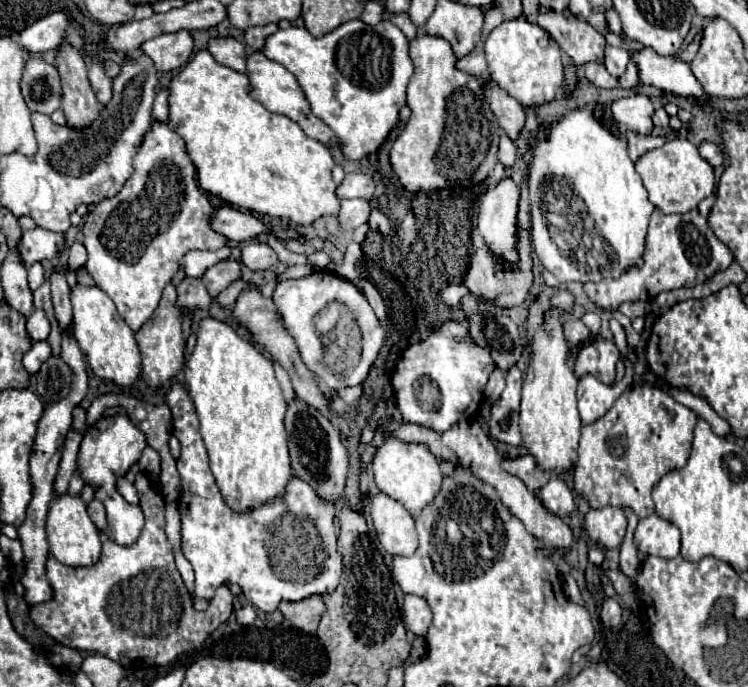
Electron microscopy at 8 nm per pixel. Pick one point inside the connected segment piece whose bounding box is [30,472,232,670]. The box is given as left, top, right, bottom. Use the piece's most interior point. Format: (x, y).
(133, 607)

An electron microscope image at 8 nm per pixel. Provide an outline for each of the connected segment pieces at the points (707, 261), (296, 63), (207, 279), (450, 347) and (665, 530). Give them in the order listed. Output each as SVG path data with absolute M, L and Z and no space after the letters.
M694 208L686 214L664 214L662 210L654 210L650 218L648 238L646 238L646 252L644 252L644 266L630 268L618 280L602 280L598 284L588 282L584 284L586 294L592 302L600 308L612 312L622 302L636 302L646 300L650 302L664 290L674 290L680 286L696 286L704 280L712 278L716 272L726 270L732 264L732 252L724 246L712 228L706 224L708 220Z
M350 20L328 32L322 38L314 38L306 28L290 26L288 30L274 32L264 46L264 54L286 66L298 80L312 114L316 114L342 144L342 154L348 160L362 160L368 154L374 154L382 142L388 138L390 130L398 122L398 112L406 104L406 86L414 72L412 60L408 56L410 42L402 30L390 20L382 20L376 26L368 26L362 20Z
M224 258L224 260L216 262L214 266L210 266L202 276L202 282L204 282L206 290L210 292L210 296L220 294L234 280L240 280L240 268L242 268L240 260L234 260L234 258Z
M448 320L448 322L440 324L434 332L430 332L430 336L426 340L410 344L402 352L402 356L400 356L398 364L396 364L396 370L392 374L396 408L402 414L404 422L416 422L416 424L434 428L438 432L444 432L452 424L456 424L456 414L466 412L470 402L482 400L482 390L484 390L484 386L488 382L488 376L494 370L494 366L496 364L492 362L488 350L484 350L482 346L478 346L474 342L474 338L470 336L466 324Z
M652 514L638 522L634 532L634 546L642 554L676 558L680 554L680 532L674 524Z

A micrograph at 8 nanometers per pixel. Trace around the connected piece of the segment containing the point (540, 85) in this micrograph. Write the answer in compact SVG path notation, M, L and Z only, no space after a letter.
M524 16L506 20L488 34L484 50L492 80L522 106L542 106L556 98L556 92L564 82L562 50L550 40L550 34L544 28L528 22Z

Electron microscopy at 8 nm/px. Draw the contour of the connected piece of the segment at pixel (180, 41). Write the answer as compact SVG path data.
M178 30L174 34L160 34L140 46L148 54L160 72L170 72L188 62L194 48L190 30Z

